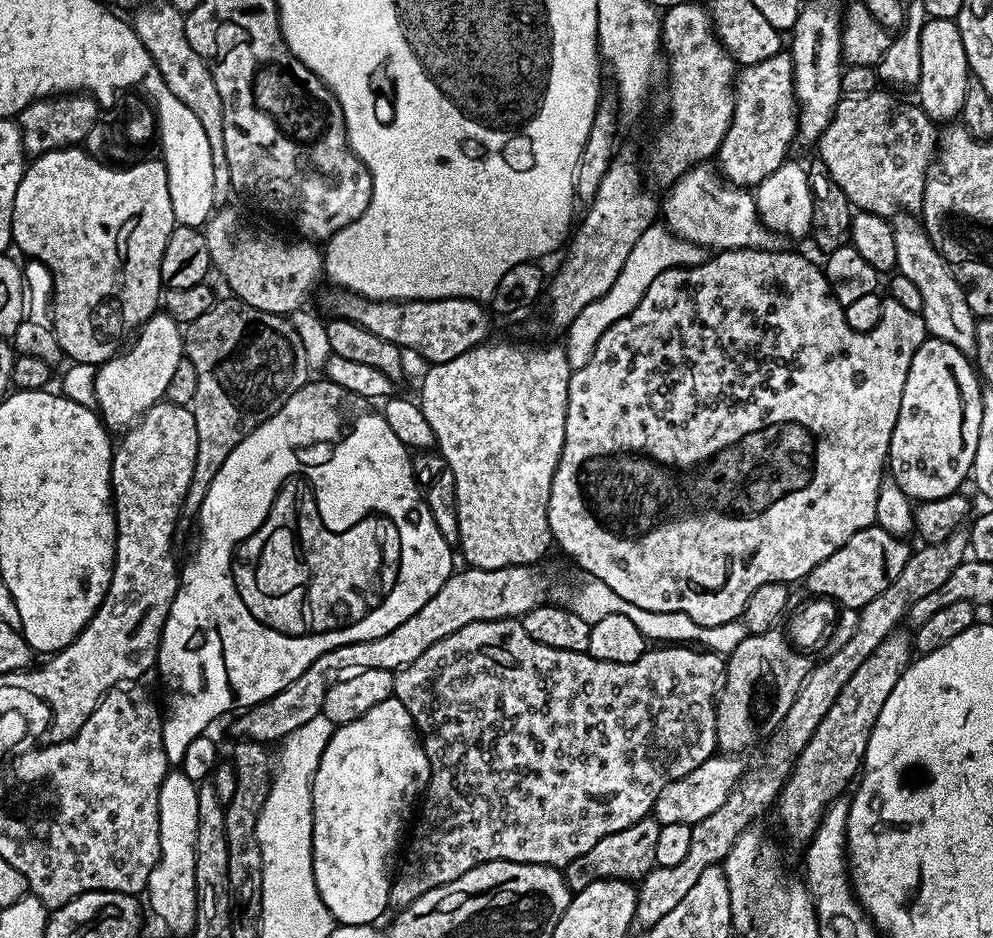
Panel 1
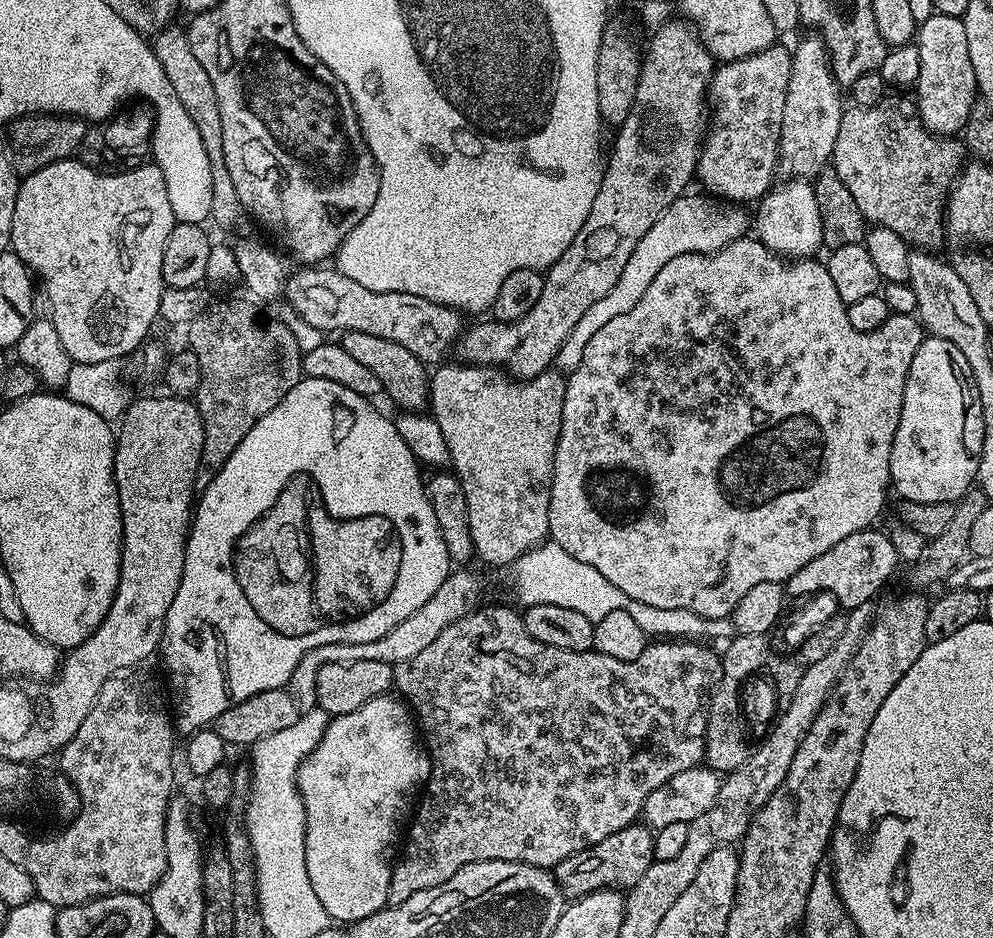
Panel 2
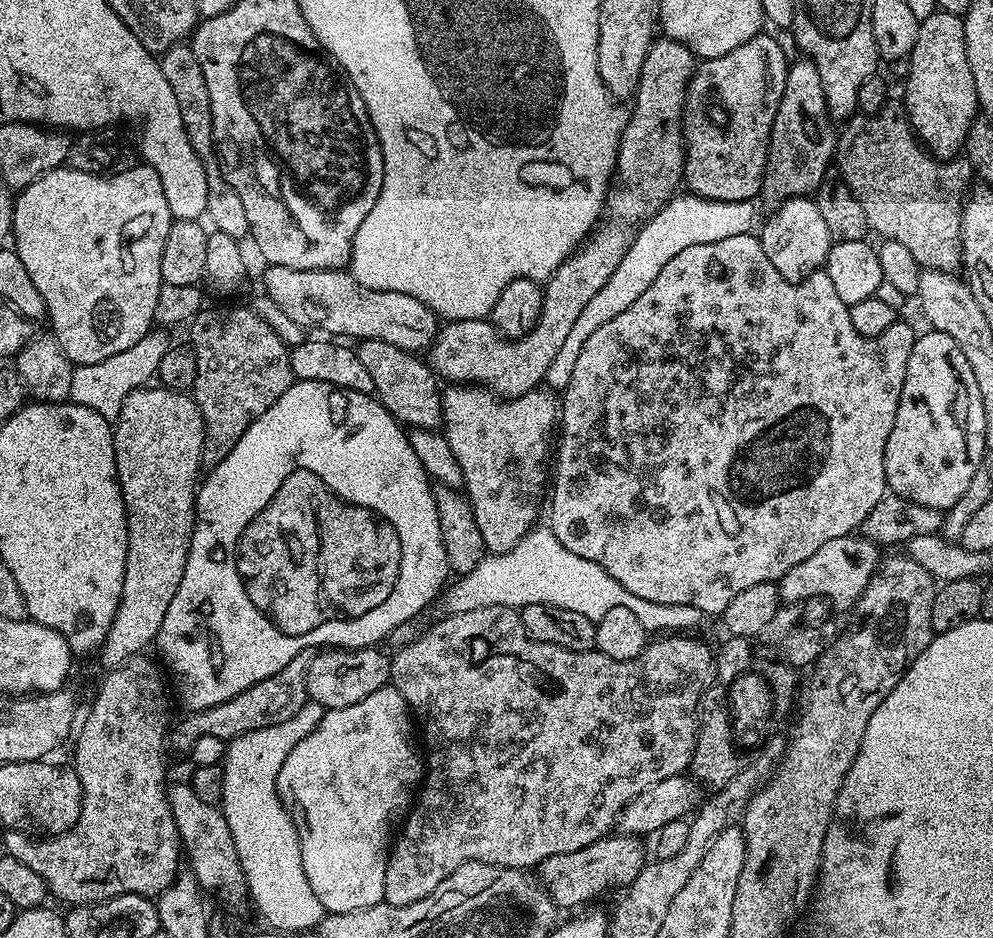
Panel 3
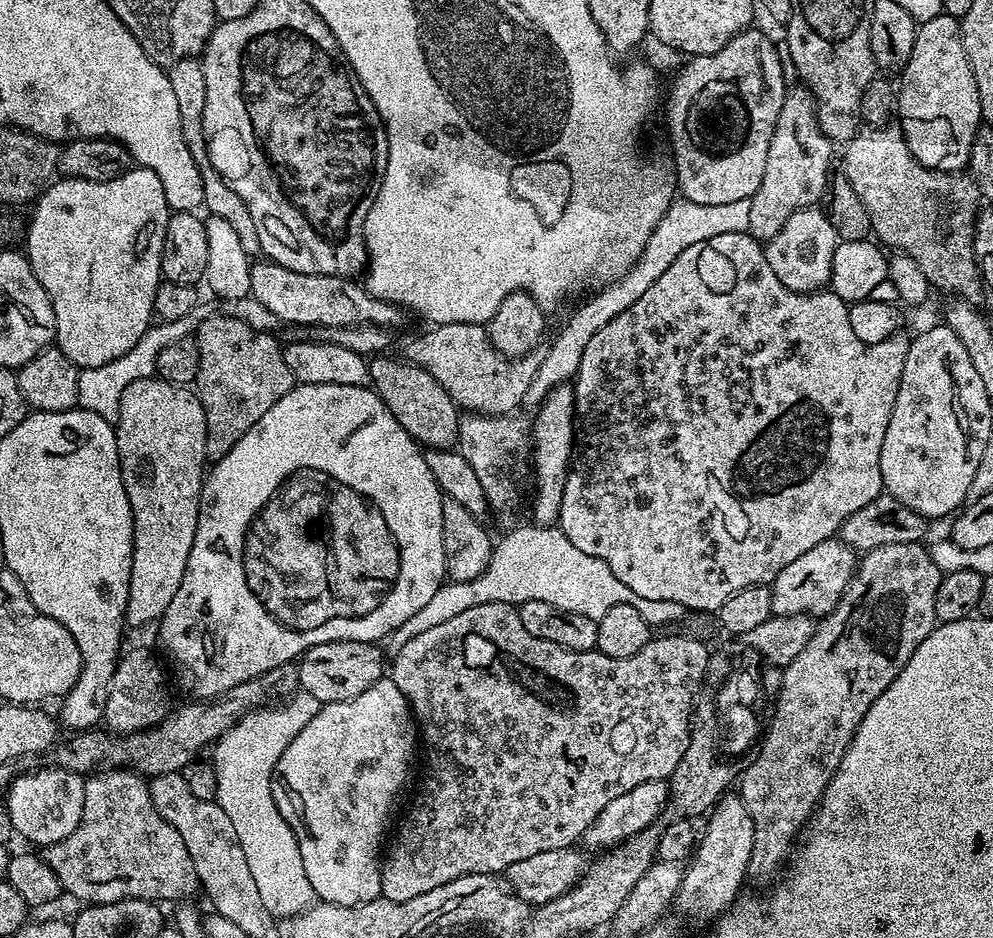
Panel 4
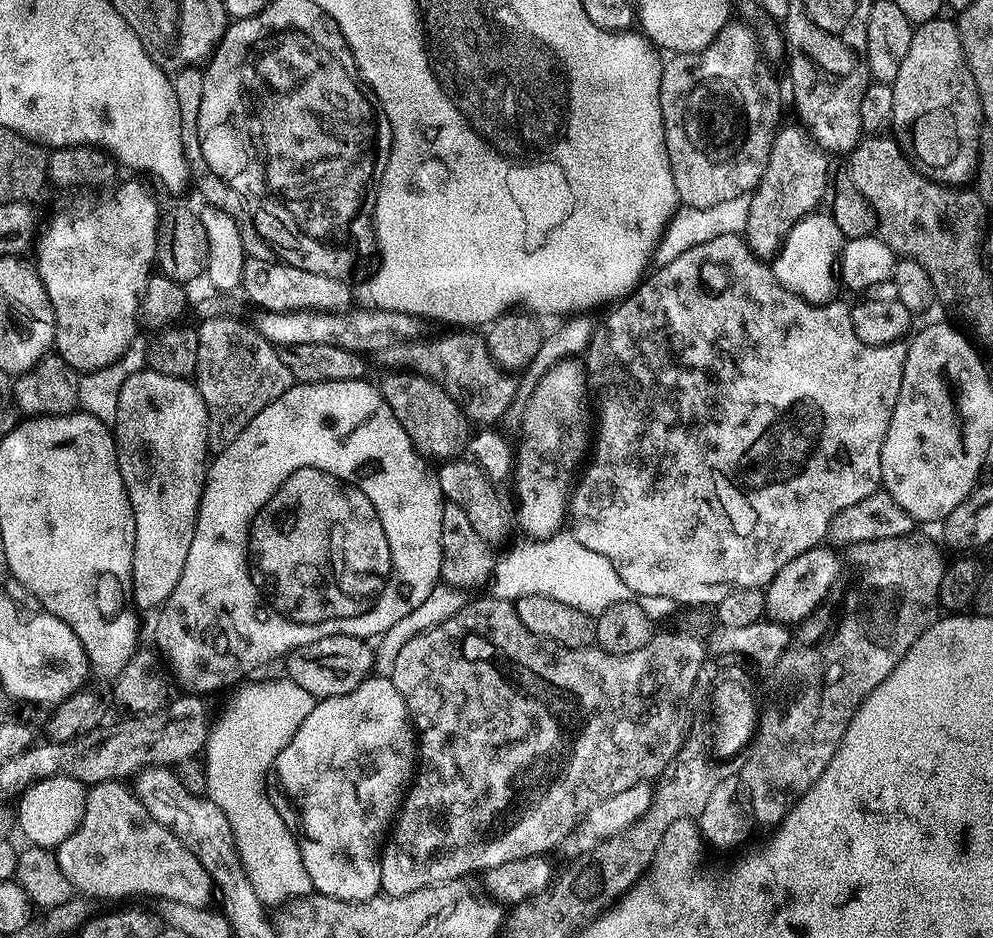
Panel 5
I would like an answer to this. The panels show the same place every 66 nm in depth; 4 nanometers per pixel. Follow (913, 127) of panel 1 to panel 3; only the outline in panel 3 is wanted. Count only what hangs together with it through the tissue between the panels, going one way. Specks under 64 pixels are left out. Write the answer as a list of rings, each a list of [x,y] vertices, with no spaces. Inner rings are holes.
[[[885,106],[872,115],[857,114],[843,128],[844,133],[841,131],[836,141],[834,164],[846,186],[850,186],[854,198],[862,202],[869,229],[877,232],[877,237],[902,242],[902,246],[914,254],[914,262],[918,262],[921,269],[959,273],[962,268],[962,213],[970,188],[968,179],[971,181],[974,176],[967,156],[961,154],[951,160],[937,160],[917,140],[916,131],[912,129],[905,109],[900,106]]]

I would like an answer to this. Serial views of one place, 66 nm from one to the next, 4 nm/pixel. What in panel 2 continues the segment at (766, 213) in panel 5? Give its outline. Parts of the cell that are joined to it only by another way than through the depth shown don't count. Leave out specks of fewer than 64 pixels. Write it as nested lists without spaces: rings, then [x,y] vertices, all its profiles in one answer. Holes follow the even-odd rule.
[[[808,35],[812,36],[791,49],[792,69],[786,86],[786,106],[782,106],[778,153],[778,172],[784,178],[814,178],[829,167],[834,142],[838,138],[838,126],[846,111],[845,105],[840,105],[842,88],[832,73],[830,54],[824,41],[819,35]]]

